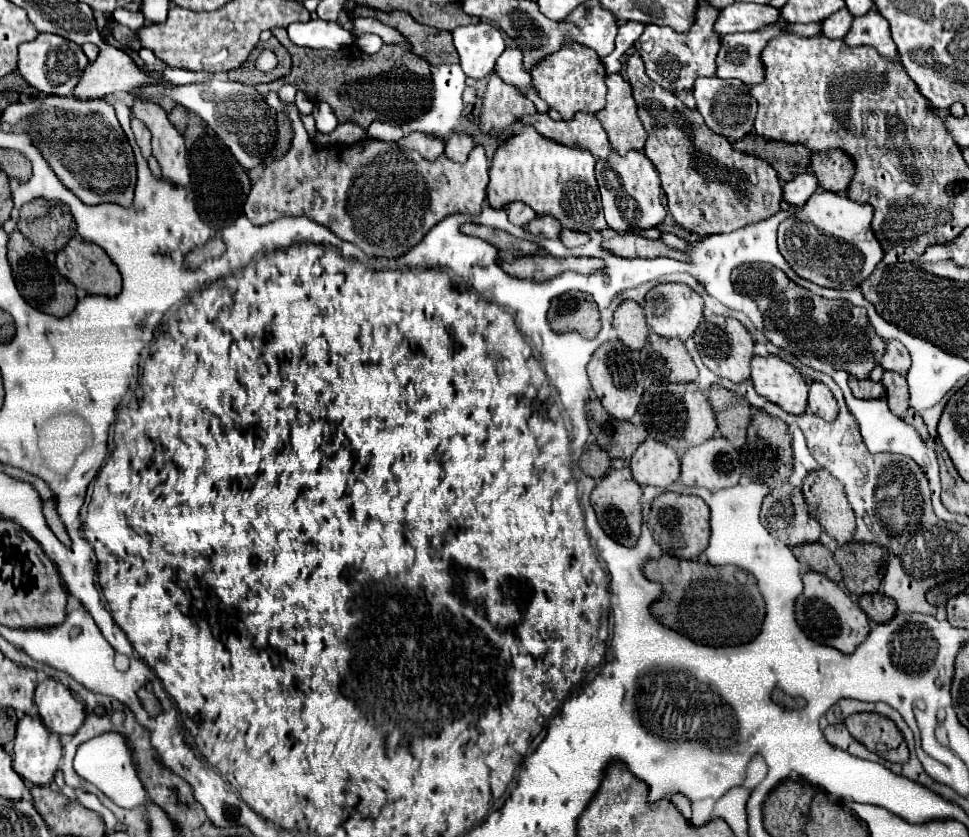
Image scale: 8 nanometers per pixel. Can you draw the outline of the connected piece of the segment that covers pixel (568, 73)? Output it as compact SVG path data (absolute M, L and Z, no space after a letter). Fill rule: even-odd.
M564 44L558 52L546 56L546 60L540 60L538 66L530 70L530 76L532 88L536 88L538 96L546 100L550 108L558 110L564 120L574 118L578 112L596 114L606 104L606 70L600 58L582 44Z

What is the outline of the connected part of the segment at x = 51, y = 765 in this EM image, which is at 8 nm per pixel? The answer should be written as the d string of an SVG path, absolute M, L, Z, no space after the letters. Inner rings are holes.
M24 716L14 738L14 770L34 786L48 786L54 780L60 758L62 744L58 734L48 732L38 716Z

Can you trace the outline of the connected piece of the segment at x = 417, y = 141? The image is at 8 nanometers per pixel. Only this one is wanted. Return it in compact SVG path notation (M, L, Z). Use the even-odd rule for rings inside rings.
M414 132L404 138L404 148L420 152L426 160L436 160L444 152L444 140L432 134Z

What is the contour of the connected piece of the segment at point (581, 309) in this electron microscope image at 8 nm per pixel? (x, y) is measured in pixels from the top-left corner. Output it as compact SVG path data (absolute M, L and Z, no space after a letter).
M570 292L558 298L558 302L550 308L548 320L556 332L578 332L588 340L596 338L602 328L596 302L582 292Z

